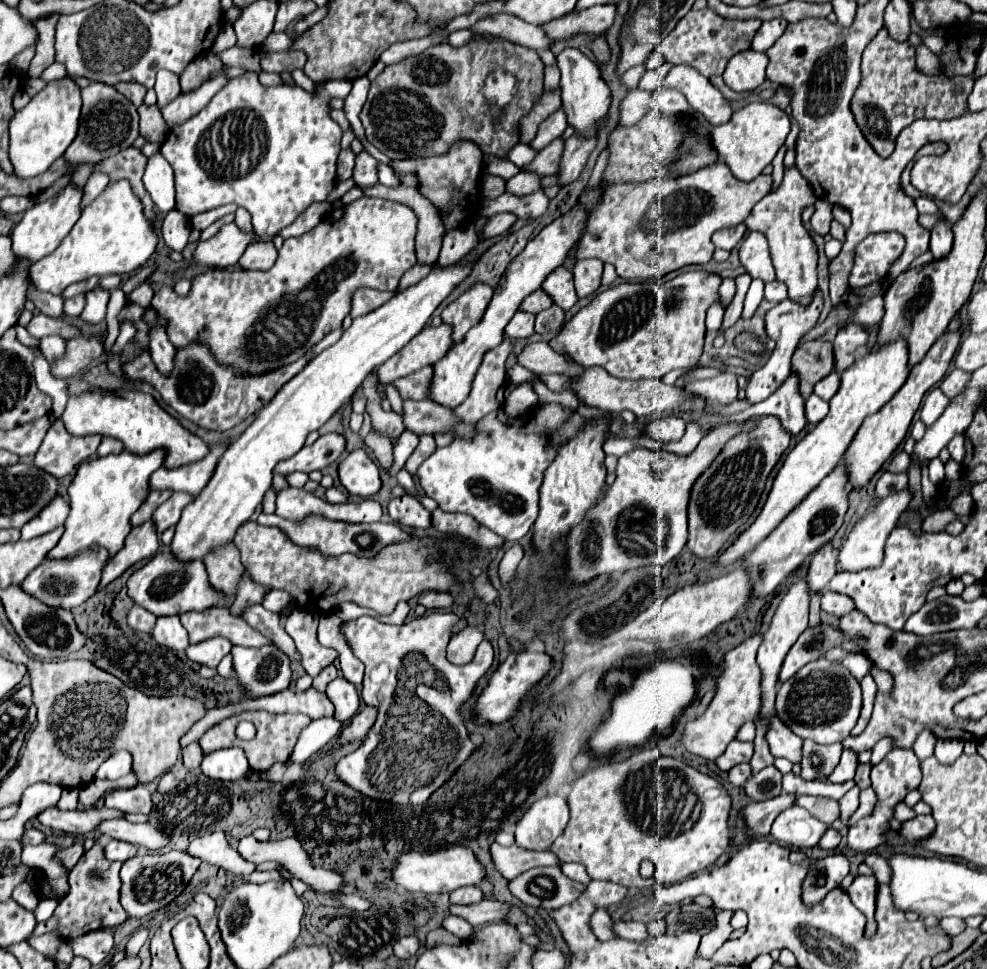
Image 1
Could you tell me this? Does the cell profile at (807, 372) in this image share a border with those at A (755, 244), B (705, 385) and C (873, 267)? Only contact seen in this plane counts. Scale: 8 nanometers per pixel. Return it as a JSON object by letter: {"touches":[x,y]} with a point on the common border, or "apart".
{"A":"apart","B":"apart","C":"apart"}

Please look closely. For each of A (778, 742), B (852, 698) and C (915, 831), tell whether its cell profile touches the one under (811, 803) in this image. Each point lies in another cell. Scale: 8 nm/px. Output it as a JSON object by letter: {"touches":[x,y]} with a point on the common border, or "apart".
{"A":"apart","B":"apart","C":"apart"}

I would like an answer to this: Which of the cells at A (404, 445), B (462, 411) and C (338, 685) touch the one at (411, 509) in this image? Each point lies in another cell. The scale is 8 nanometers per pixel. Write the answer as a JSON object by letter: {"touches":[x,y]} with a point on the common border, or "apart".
{"A":"apart","B":"apart","C":"apart"}

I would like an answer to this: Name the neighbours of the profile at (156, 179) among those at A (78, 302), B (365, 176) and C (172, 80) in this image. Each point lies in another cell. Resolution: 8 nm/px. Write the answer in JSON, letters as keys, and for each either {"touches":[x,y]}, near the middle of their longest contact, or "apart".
{"A":"apart","B":"apart","C":"apart"}

